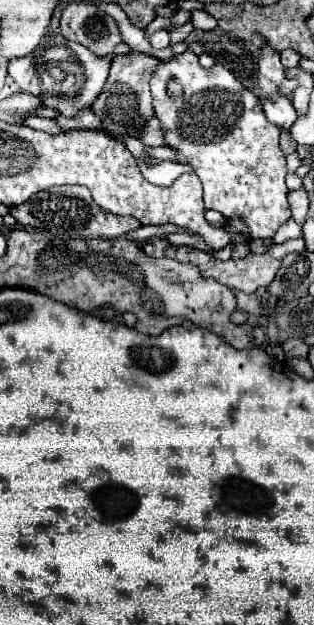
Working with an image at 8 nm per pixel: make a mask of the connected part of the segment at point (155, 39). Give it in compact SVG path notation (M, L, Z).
M166 29L156 31L154 35L150 35L150 45L152 45L154 49L164 49L164 47L168 47L168 45L170 45L170 33L168 33Z

